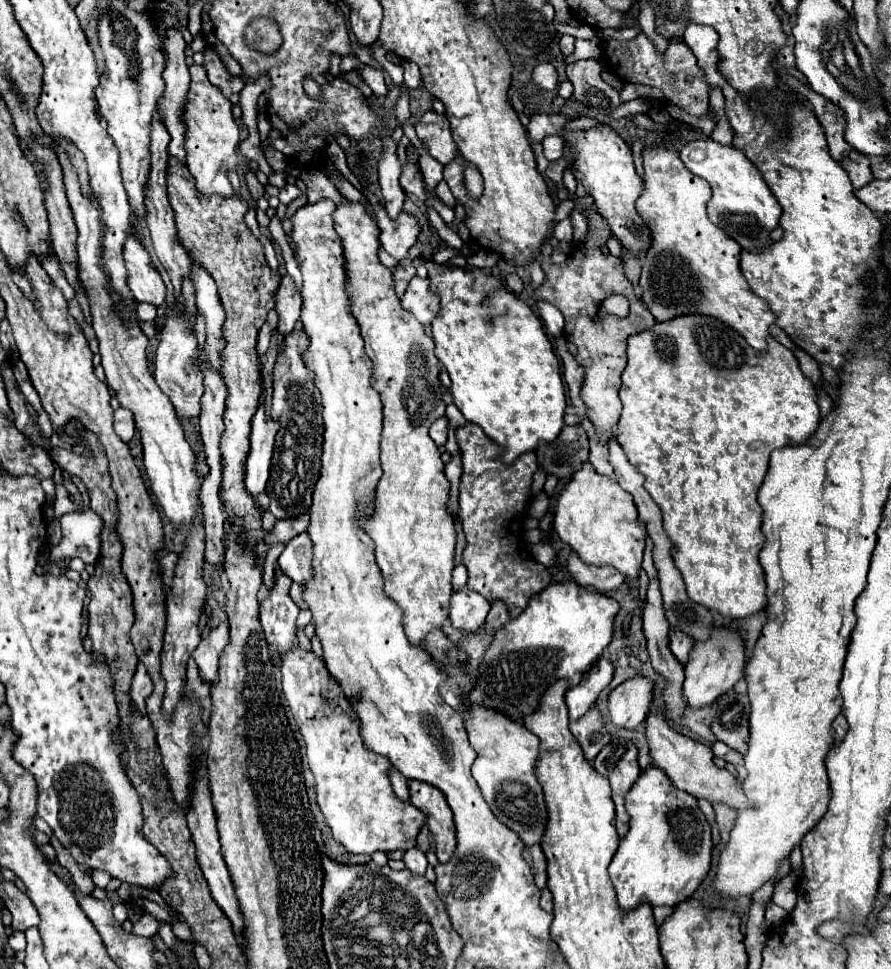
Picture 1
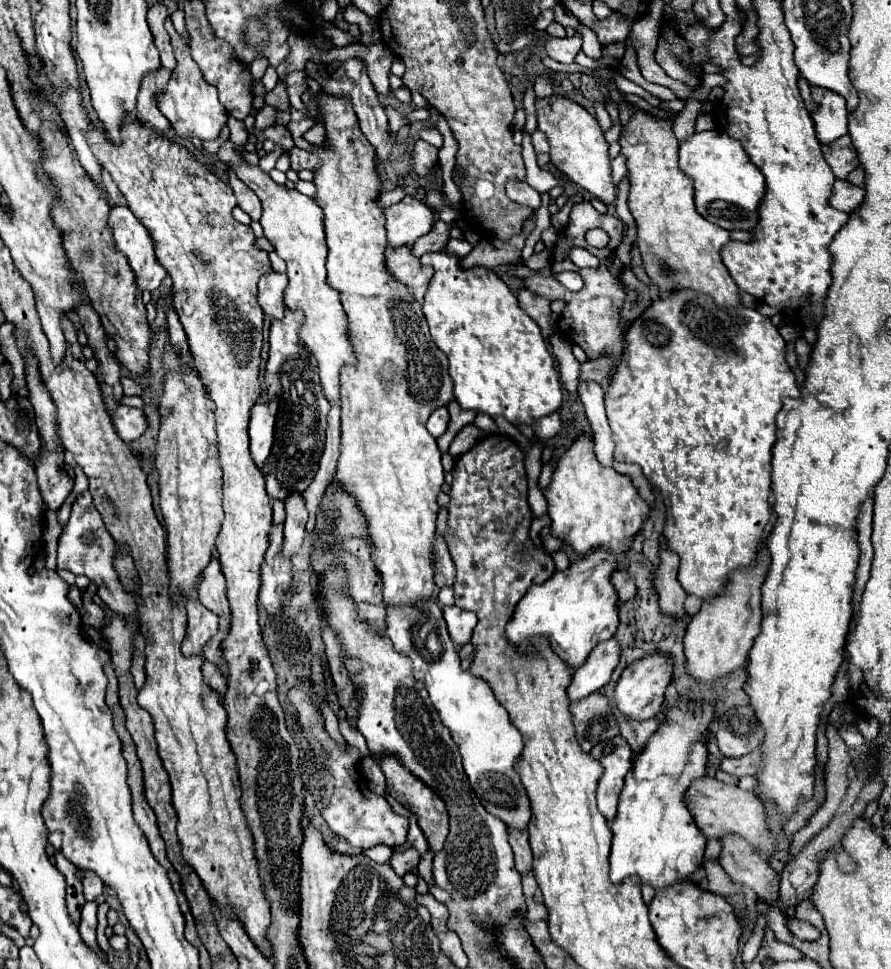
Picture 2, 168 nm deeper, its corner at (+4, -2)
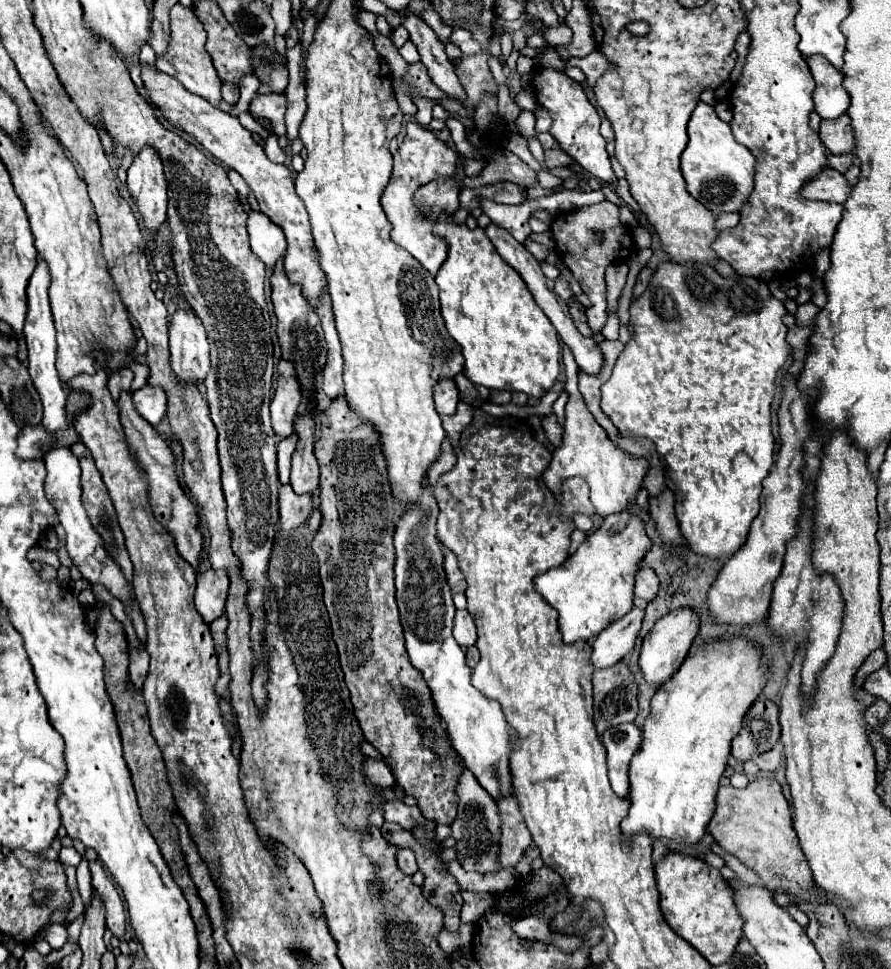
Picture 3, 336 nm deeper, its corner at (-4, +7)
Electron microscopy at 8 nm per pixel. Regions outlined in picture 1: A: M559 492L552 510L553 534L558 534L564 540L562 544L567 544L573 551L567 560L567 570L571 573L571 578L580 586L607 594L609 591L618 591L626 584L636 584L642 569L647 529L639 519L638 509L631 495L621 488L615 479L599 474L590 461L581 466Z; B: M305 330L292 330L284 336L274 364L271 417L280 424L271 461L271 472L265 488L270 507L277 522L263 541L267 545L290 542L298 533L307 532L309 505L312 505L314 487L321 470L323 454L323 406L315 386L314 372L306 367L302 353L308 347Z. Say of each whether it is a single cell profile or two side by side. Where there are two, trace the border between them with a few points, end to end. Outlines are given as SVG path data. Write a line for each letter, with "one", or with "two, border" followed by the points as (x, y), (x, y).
A: two, border (573, 553), (575, 552), (586, 563), (596, 566), (615, 567), (624, 577), (626, 583)
B: two, border (308, 509), (306, 508), (299, 515), (291, 518), (277, 520)

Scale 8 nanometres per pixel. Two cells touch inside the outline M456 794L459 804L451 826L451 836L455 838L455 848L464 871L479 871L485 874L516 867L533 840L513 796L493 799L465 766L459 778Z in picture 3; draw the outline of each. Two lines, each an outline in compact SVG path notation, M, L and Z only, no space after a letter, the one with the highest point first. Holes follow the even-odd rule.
M463 766L463 772L459 778L456 789L459 804L456 817L451 826L452 837L455 838L455 848L460 864L464 871L479 871L482 874L497 872L500 870L498 853L501 844L501 820L498 809L493 799L484 788L478 784L478 780L467 767Z
M502 796L495 803L501 820L501 844L497 857L500 869L510 869L516 867L526 849L533 843L532 834L526 827L513 796Z

